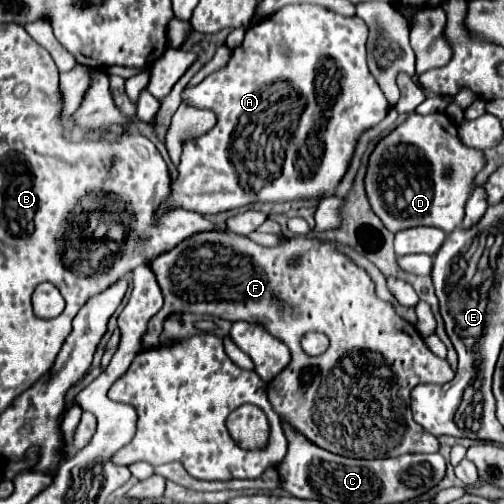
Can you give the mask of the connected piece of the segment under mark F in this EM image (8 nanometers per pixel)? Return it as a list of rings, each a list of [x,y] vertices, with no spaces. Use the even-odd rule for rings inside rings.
[[[200,233],[200,235],[194,235],[192,239],[186,239],[184,243],[180,243],[178,247],[174,247],[172,251],[168,253],[162,253],[160,257],[156,257],[152,263],[150,263],[152,271],[156,273],[156,279],[158,279],[158,285],[162,289],[162,295],[164,295],[164,307],[150,319],[148,323],[148,331],[144,335],[144,347],[150,349],[150,347],[158,347],[158,335],[162,331],[162,323],[168,315],[172,313],[206,313],[206,315],[212,315],[212,317],[220,317],[220,319],[226,319],[226,321],[248,321],[248,323],[256,323],[256,325],[262,325],[272,337],[284,341],[284,345],[290,349],[290,365],[286,365],[286,369],[282,373],[278,373],[270,383],[268,383],[268,399],[274,407],[274,411],[280,415],[282,421],[286,421],[288,425],[294,425],[294,429],[298,429],[298,433],[302,433],[308,441],[314,441],[314,445],[318,445],[320,449],[326,449],[330,453],[336,453],[336,455],[342,455],[342,457],[352,457],[352,459],[384,459],[384,457],[398,457],[398,455],[404,455],[404,453],[436,453],[440,449],[438,445],[438,439],[430,433],[426,433],[414,419],[412,419],[412,413],[410,413],[410,391],[420,385],[420,383],[436,383],[436,385],[444,385],[448,381],[452,381],[454,377],[454,371],[450,369],[448,361],[436,357],[434,353],[430,353],[430,349],[426,347],[424,339],[420,337],[420,333],[416,331],[416,327],[408,321],[404,321],[402,317],[396,315],[396,311],[392,309],[390,303],[382,301],[376,297],[376,285],[374,281],[370,279],[370,275],[358,267],[354,261],[350,261],[342,251],[338,251],[330,241],[326,239],[318,239],[318,237],[292,237],[288,243],[284,245],[276,245],[276,247],[262,247],[254,241],[250,241],[248,237],[244,235],[238,235],[238,233]],[[308,331],[320,331],[320,333],[326,333],[328,339],[330,339],[330,349],[318,357],[310,357],[302,351],[300,347],[300,339],[302,339],[302,333],[308,333]],[[324,381],[330,381],[328,383],[328,395],[326,399],[330,397],[332,399],[332,407],[318,407],[316,401],[320,401],[320,391],[322,391],[322,385]]]

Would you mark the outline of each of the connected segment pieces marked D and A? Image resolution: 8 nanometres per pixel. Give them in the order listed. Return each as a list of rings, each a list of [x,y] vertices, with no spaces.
[[[412,113],[396,131],[376,145],[368,161],[364,183],[372,211],[382,219],[386,229],[392,233],[400,231],[394,239],[394,249],[398,255],[434,255],[442,247],[446,233],[462,223],[464,205],[474,187],[474,177],[484,169],[484,165],[484,153],[460,145],[458,127],[444,113]]]
[[[312,4],[286,5],[250,27],[242,49],[234,49],[224,69],[182,93],[182,99],[188,103],[212,109],[218,123],[206,135],[184,141],[178,177],[172,181],[170,195],[158,207],[156,217],[162,217],[170,209],[214,215],[246,207],[254,201],[286,203],[334,195],[334,189],[348,171],[358,139],[376,127],[390,109],[390,103],[368,71],[368,33],[359,17],[344,17]]]

